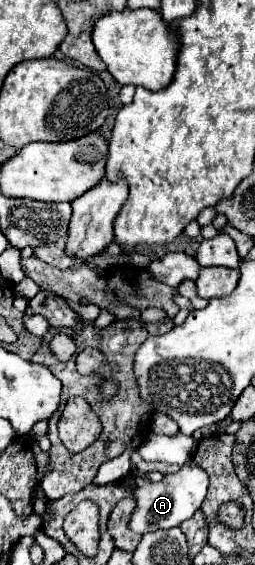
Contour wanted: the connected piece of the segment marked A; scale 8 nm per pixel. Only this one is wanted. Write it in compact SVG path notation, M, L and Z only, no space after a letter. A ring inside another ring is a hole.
M186 461L178 473L172 475L164 475L164 479L160 483L146 483L140 477L134 479L134 487L132 493L136 495L136 511L130 519L132 531L136 533L148 533L148 531L156 531L156 529L170 529L180 525L182 521L190 519L192 513L196 509L200 509L204 497L206 497L206 489L208 489L208 473L198 467L196 461Z

